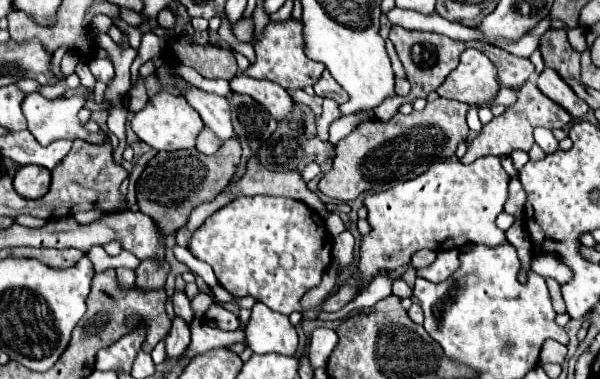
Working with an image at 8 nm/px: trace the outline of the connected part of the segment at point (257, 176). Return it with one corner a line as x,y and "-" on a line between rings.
256,158
248,162
246,174
238,180
232,182
226,192
236,192
236,196
256,196
256,194
268,194
268,196
286,196
294,198
298,202
304,202
308,208
316,210
326,218
330,212
324,210
324,204
320,198
306,188
306,182
302,180
300,172
272,172
260,166

